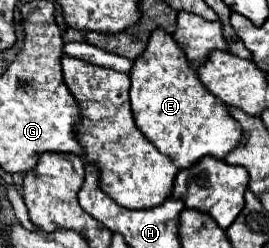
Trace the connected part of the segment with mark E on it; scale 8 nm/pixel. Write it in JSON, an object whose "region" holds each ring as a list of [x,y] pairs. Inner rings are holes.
{"region":[[[155,29],[147,49],[135,59],[129,77],[131,109],[137,127],[157,147],[165,147],[179,169],[191,167],[205,155],[225,159],[227,153],[239,145],[243,135],[241,125],[231,117],[229,107],[201,85],[197,71],[187,63],[187,57],[173,35]]]}

